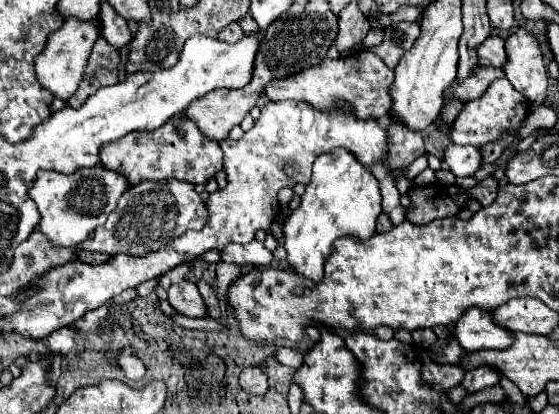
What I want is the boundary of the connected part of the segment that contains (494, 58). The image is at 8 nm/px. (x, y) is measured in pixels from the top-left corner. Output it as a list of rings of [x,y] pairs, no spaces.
[[[488,36],[480,46],[476,46],[478,62],[480,66],[496,66],[500,68],[504,64],[504,40],[500,36]]]

